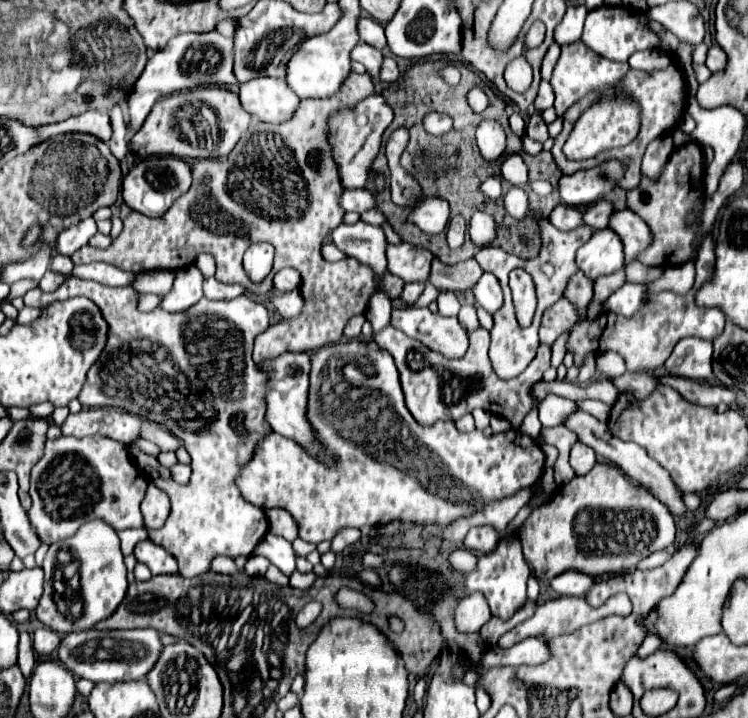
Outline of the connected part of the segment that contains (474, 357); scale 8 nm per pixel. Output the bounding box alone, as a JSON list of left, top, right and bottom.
[374,327,550,427]

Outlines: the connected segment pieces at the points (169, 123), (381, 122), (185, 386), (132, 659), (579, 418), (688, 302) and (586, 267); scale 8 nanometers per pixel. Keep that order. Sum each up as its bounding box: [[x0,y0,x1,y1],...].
[[130,87,250,159],[330,95,394,189],[24,277,272,577],[58,629,162,681],[564,411,688,517],[567,237,726,371],[576,227,624,279]]

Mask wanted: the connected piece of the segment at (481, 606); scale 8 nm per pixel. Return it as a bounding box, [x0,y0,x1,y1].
[456,593,490,633]

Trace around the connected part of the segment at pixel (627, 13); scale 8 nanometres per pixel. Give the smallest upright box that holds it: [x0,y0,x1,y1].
[582,5,661,61]

